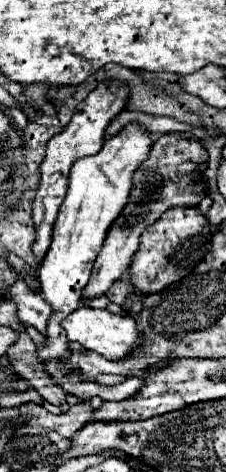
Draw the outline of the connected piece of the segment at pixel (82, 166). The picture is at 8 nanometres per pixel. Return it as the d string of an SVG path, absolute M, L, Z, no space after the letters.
M129 123L117 135L109 137L97 155L83 157L81 161L77 161L77 165L73 165L69 175L69 191L53 225L53 241L39 269L41 295L45 297L45 301L49 301L49 305L53 305L53 317L49 319L45 347L37 351L41 359L67 357L71 353L61 321L81 305L83 287L89 283L95 257L105 241L105 233L129 203L133 173L139 169L145 157L149 157L151 145L151 133L137 123Z

